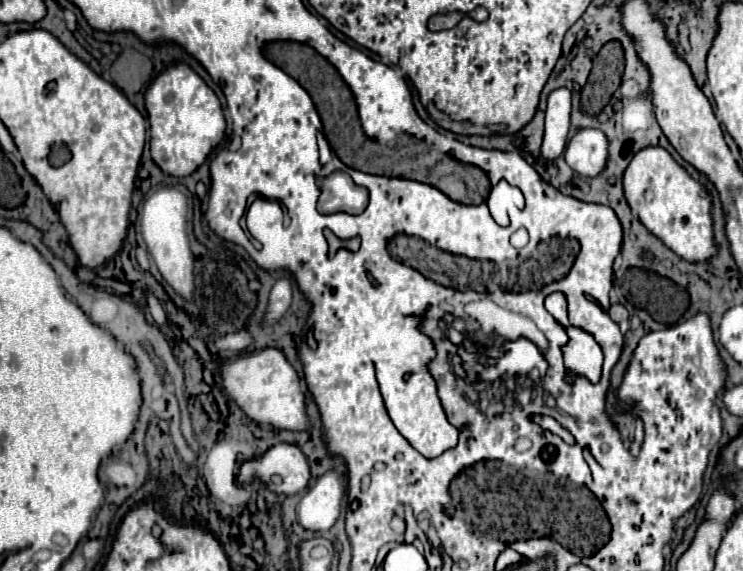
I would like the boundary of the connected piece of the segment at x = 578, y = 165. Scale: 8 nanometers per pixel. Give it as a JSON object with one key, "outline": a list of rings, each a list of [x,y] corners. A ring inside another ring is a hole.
{"outline":[[[581,129],[566,146],[564,158],[580,176],[595,177],[607,167],[609,139],[601,129]]]}

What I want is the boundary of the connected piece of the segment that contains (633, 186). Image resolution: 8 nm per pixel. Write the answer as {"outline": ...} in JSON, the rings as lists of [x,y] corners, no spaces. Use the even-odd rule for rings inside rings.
{"outline":[[[647,147],[635,155],[635,159],[629,163],[625,175],[623,175],[623,189],[625,189],[625,199],[629,207],[639,215],[641,223],[655,235],[659,237],[671,251],[675,251],[681,259],[689,263],[703,263],[709,261],[711,257],[717,255],[717,245],[713,237],[713,217],[711,217],[711,205],[713,199],[709,197],[707,189],[693,179],[673,157],[669,151],[663,147]]]}

